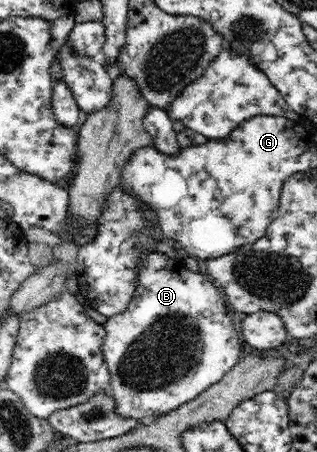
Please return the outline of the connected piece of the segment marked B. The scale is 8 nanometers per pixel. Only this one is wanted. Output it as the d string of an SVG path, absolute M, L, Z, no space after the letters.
M148 249L141 254L134 296L126 309L103 324L106 336L102 353L110 372L108 390L116 397L121 416L150 421L169 414L217 384L238 364L246 350L238 343L238 332L222 293L208 276L188 270L181 260L166 256L160 249Z

